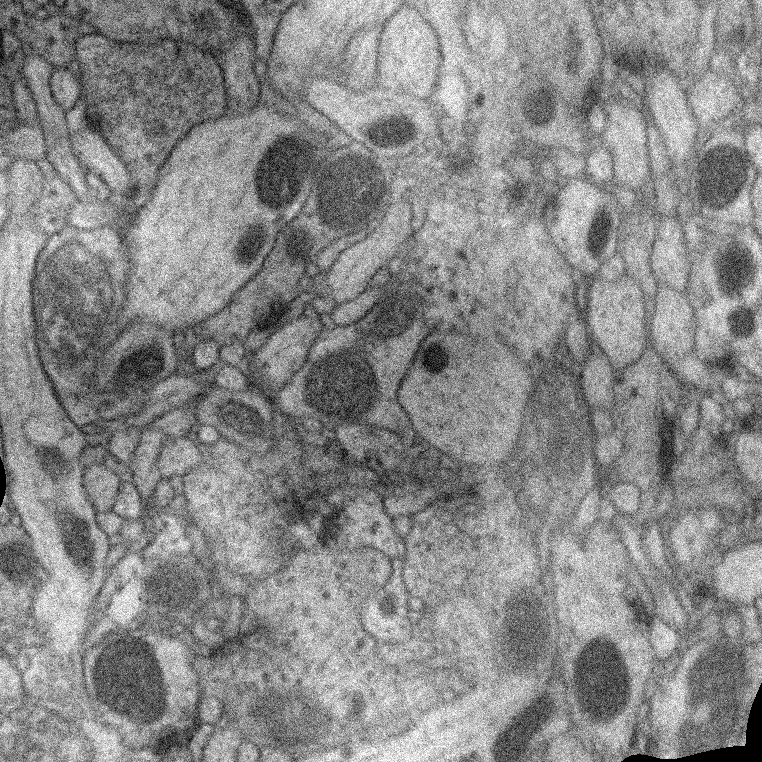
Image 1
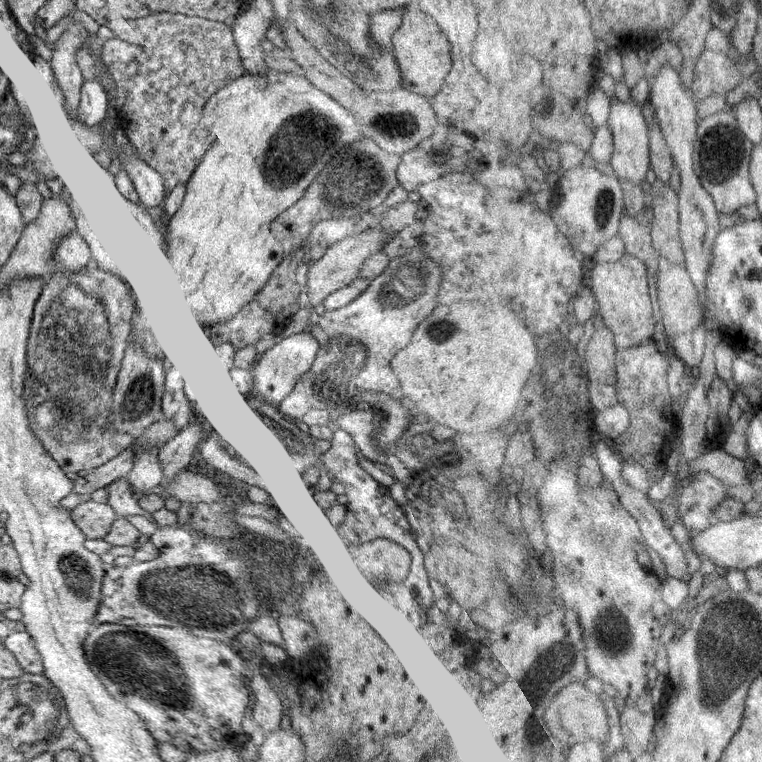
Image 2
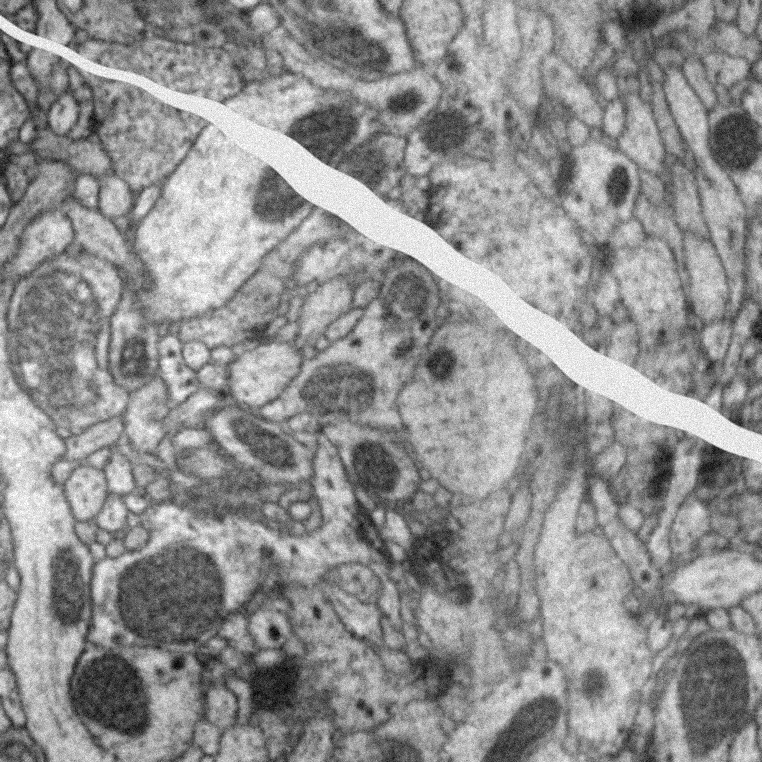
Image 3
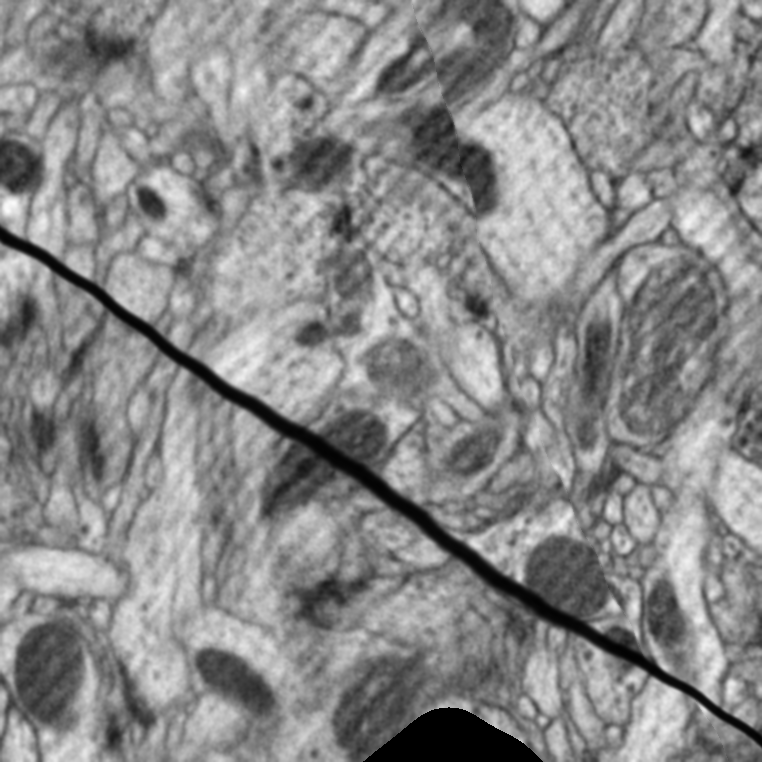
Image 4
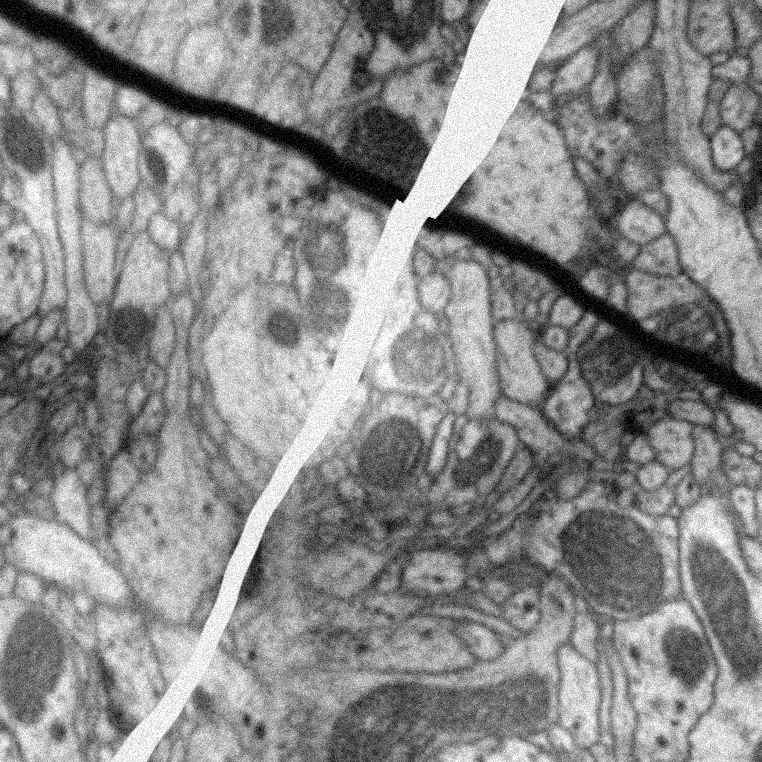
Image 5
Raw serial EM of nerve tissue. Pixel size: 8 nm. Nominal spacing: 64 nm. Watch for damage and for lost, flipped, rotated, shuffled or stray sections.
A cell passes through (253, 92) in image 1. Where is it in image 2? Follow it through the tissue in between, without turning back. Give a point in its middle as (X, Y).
(250, 29)

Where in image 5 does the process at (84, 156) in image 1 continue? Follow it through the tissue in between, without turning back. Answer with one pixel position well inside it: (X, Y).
(636, 222)

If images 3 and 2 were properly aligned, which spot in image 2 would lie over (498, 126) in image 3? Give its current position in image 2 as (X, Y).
(492, 156)

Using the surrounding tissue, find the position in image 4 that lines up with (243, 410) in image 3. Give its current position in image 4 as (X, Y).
(494, 405)

